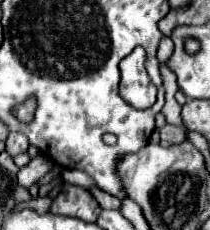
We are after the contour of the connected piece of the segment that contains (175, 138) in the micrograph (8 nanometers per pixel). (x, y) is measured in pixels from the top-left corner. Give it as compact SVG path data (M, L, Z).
M165 125L161 131L159 131L161 139L163 141L169 141L169 143L183 143L187 139L185 131L181 127L175 127L175 125Z

